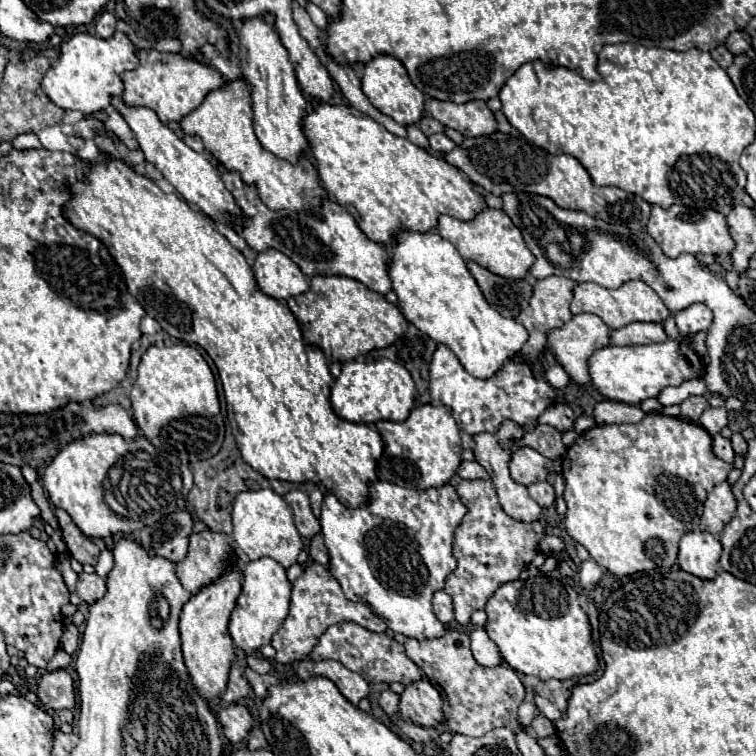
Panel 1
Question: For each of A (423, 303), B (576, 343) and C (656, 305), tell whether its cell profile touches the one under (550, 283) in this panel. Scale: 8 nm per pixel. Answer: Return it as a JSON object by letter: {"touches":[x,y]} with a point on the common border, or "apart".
{"A":{"touches":[525,341]},"B":{"touches":[554,328]},"C":{"touches":[571,300]}}

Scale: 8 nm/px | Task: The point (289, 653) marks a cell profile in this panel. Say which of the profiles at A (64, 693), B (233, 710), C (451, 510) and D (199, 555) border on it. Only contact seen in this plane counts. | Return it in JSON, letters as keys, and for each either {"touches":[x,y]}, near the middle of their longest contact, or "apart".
{"A":"apart","B":"apart","C":{"touches":[354,600]},"D":"apart"}

